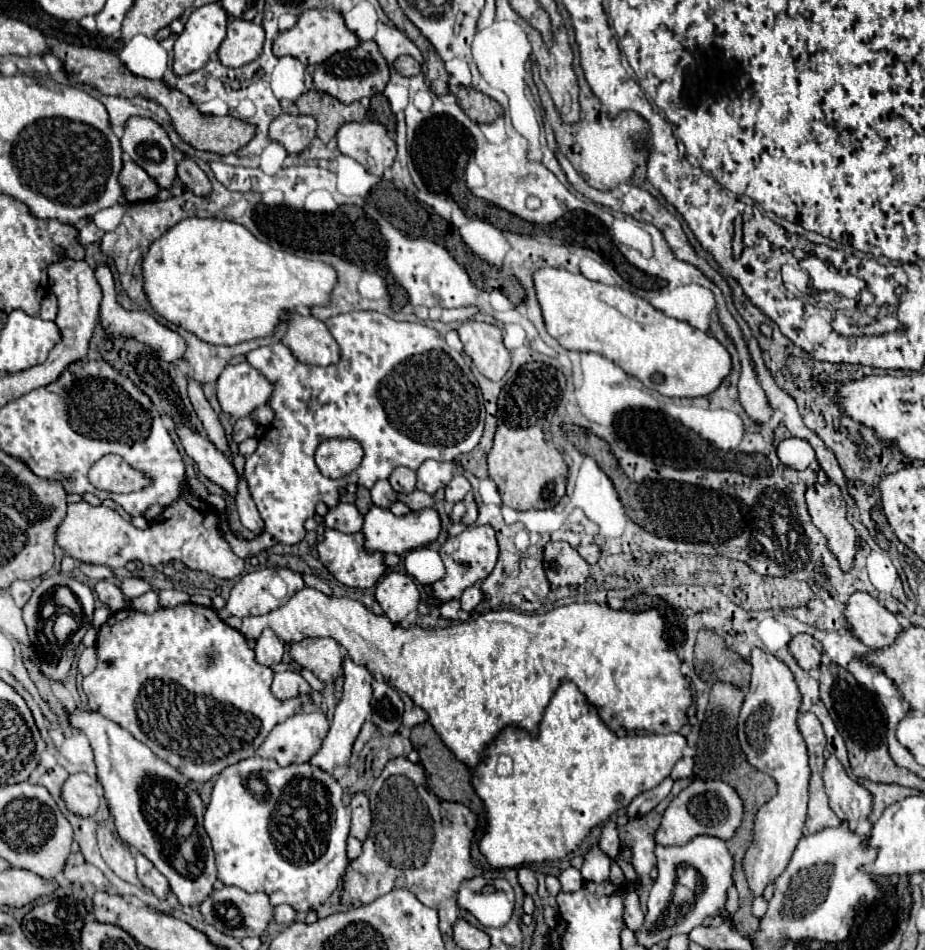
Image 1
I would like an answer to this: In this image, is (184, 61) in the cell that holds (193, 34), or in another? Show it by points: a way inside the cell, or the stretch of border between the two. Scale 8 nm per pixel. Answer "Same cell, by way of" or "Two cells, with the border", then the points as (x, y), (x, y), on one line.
Same cell, by way of (191, 53)

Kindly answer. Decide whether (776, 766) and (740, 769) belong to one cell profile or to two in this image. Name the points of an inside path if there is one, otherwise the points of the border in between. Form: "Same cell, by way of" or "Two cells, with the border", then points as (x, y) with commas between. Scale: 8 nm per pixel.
Two cells, with the border (737, 730), (738, 743), (741, 745), (741, 750), (745, 754), (747, 762), (750, 762), (755, 768), (767, 772), (777, 782), (777, 795), (761, 807)

